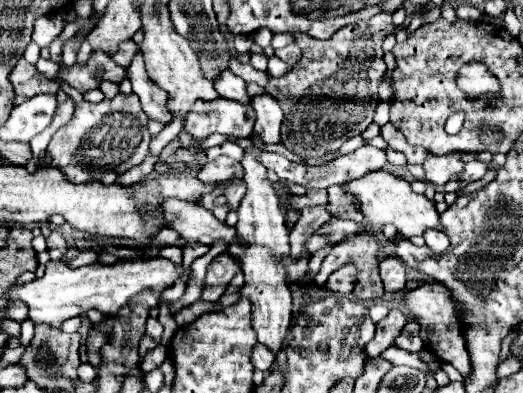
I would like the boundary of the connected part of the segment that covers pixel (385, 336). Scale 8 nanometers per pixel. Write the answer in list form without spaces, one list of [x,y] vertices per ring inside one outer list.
[[[392,310],[384,320],[378,322],[376,326],[376,336],[372,342],[368,342],[366,346],[366,354],[370,358],[380,356],[386,348],[390,348],[394,344],[394,340],[400,336],[404,324],[408,322],[408,316],[400,310]]]

